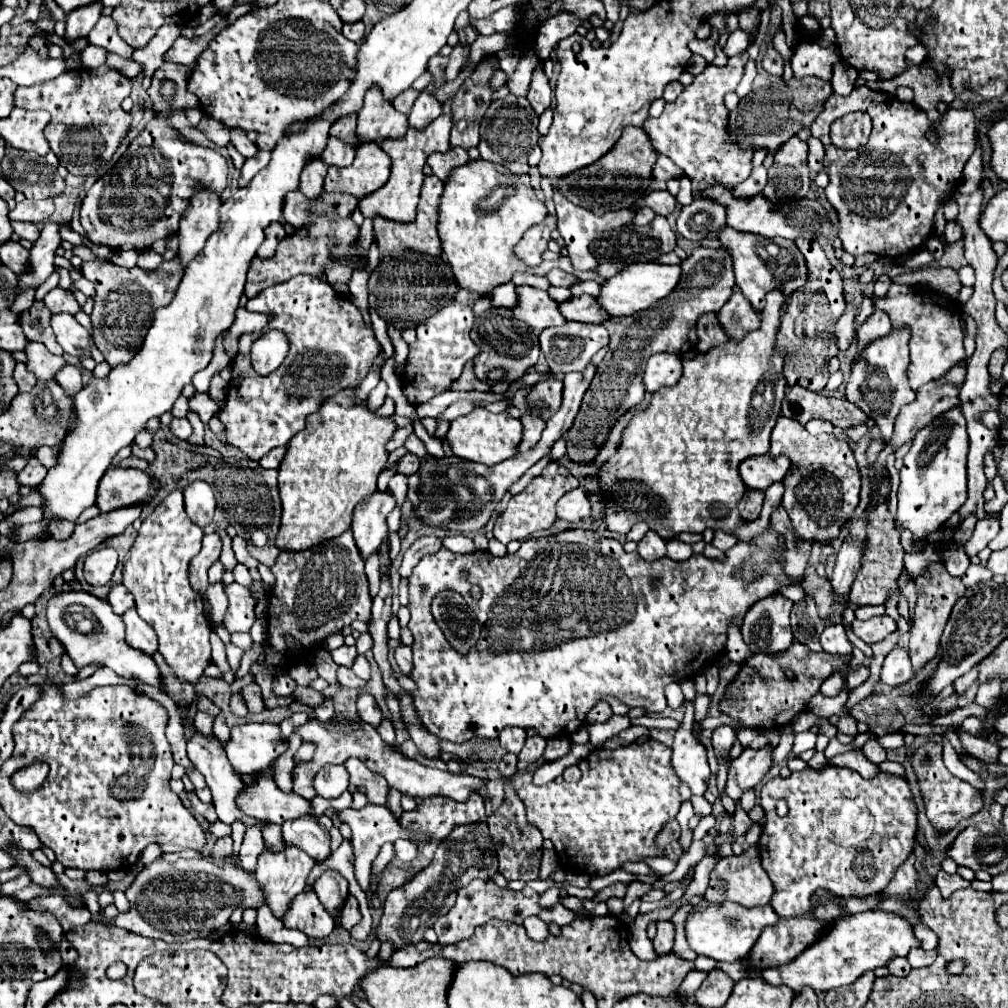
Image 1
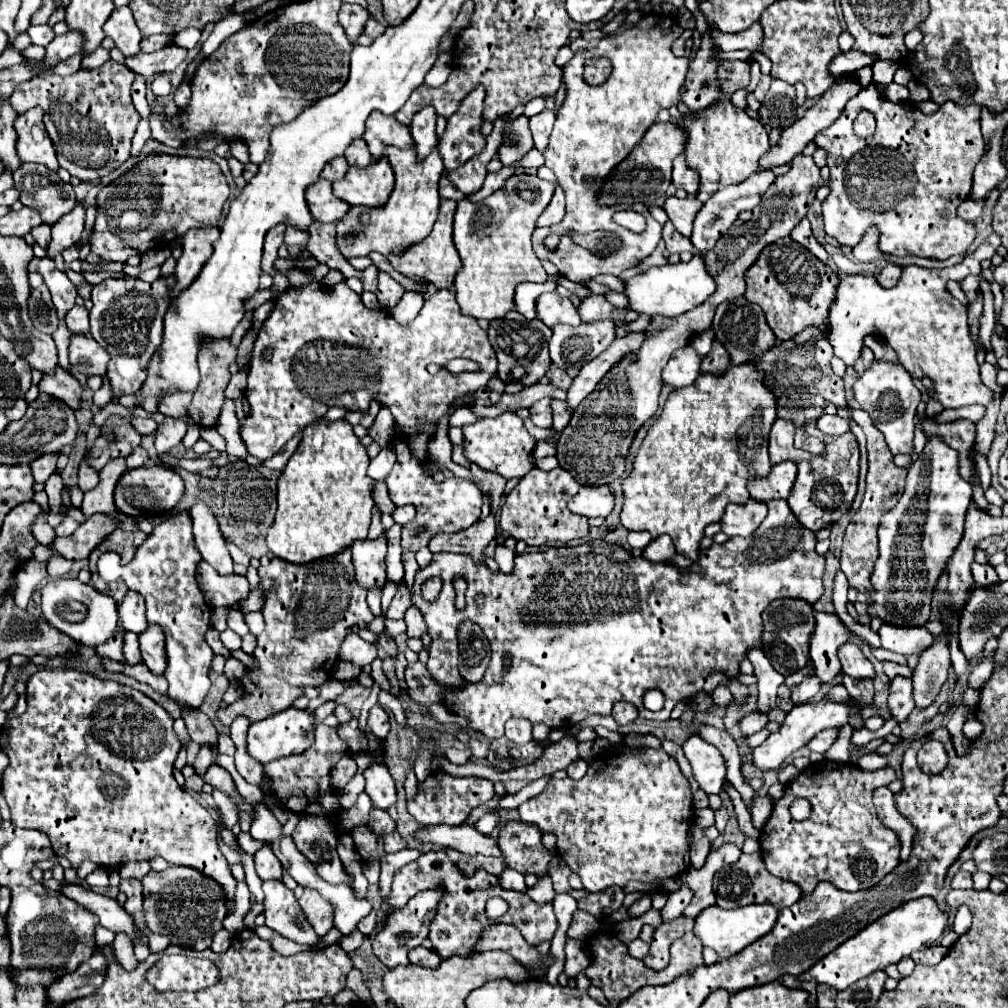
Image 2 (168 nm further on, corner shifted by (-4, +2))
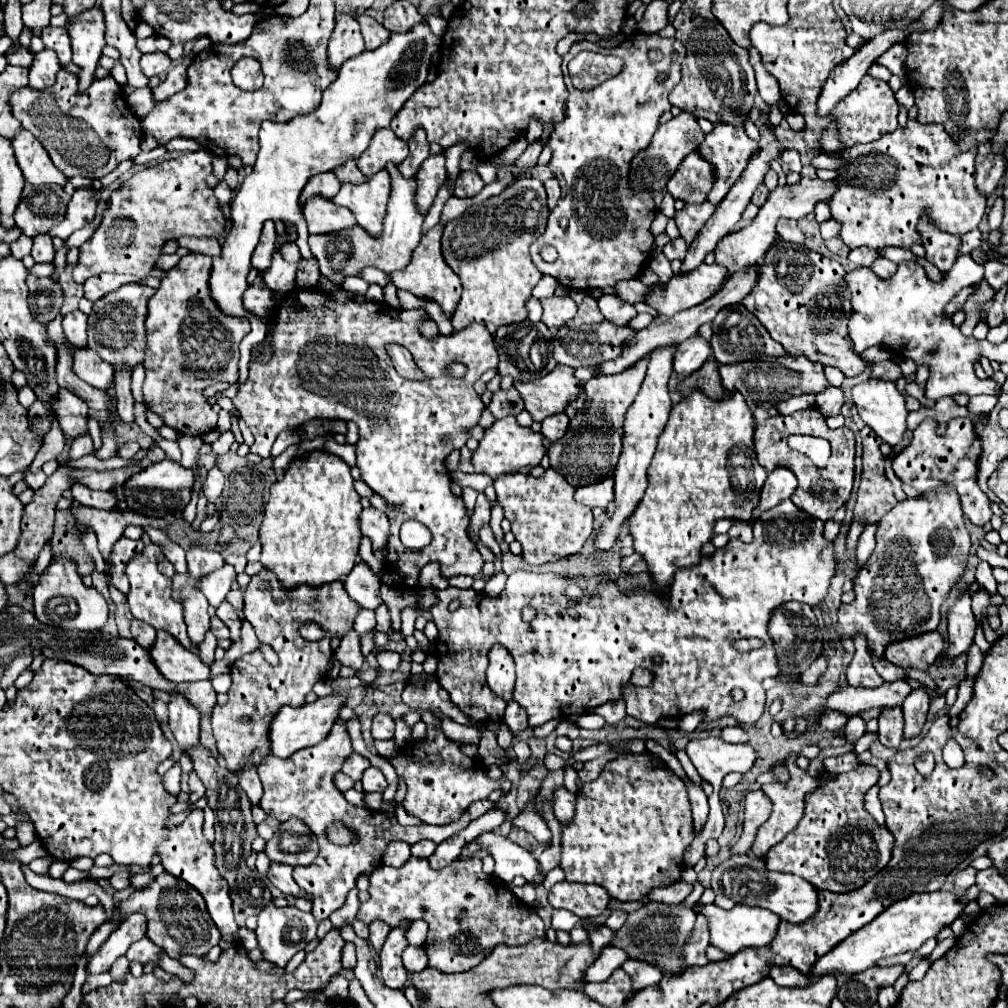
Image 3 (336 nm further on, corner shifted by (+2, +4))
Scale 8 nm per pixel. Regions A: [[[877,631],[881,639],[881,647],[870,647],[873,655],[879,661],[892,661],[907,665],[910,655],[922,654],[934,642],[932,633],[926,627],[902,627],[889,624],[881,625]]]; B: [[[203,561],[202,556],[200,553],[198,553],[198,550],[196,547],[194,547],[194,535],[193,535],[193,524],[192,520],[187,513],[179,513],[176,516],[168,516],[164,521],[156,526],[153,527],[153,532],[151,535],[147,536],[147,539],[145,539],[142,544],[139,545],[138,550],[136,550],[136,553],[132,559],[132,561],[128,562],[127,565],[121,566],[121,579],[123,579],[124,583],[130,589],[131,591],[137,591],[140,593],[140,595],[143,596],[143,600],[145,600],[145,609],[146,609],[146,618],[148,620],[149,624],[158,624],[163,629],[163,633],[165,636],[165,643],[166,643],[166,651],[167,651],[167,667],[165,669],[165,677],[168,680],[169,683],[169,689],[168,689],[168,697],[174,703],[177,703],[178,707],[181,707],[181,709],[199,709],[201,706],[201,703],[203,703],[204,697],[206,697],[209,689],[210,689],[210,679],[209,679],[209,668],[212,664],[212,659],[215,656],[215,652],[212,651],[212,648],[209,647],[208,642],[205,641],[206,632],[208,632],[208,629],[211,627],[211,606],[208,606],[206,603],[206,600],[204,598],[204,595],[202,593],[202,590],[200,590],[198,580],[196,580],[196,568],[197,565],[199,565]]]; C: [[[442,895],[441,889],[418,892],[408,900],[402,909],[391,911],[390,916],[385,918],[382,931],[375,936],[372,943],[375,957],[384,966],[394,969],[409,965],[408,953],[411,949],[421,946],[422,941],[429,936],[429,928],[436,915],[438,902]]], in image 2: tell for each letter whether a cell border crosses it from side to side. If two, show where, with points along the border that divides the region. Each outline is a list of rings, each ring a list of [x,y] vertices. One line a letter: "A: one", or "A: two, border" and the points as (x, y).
A: two, border (881, 646), (898, 652), (905, 657)
B: one
C: one

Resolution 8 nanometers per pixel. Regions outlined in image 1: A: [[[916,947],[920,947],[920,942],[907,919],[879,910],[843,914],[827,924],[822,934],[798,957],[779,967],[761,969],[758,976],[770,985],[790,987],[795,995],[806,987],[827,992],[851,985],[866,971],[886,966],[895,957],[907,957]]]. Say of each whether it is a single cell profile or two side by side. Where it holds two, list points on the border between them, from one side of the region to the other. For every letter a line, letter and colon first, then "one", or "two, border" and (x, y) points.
A: one

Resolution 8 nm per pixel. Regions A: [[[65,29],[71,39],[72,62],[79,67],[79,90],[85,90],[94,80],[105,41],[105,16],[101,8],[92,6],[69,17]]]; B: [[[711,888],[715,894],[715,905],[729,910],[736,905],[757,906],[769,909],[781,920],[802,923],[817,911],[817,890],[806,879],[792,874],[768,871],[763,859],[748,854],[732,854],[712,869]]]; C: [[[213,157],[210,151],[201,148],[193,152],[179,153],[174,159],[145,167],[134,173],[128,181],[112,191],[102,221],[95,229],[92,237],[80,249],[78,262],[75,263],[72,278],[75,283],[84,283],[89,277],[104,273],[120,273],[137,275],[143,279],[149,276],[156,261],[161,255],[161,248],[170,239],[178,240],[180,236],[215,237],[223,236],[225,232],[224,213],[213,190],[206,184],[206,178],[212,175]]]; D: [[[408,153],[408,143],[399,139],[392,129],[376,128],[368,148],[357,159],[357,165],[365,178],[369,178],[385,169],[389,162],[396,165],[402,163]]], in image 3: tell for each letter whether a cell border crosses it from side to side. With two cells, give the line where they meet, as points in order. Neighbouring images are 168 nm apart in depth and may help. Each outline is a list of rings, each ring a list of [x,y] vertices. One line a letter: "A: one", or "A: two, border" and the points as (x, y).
A: one
B: one
C: one
D: one

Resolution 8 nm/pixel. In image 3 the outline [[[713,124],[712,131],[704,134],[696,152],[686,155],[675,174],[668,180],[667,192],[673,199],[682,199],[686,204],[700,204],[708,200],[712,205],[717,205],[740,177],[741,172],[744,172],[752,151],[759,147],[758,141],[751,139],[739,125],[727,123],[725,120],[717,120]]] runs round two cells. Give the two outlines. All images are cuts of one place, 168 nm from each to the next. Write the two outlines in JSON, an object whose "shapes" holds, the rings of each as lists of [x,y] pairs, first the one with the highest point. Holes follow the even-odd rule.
{"shapes":[[[[717,120],[713,122],[712,131],[704,134],[704,139],[701,140],[700,147],[696,148],[697,154],[704,158],[705,162],[709,163],[713,172],[713,184],[711,191],[708,192],[706,199],[712,205],[720,203],[732,184],[740,177],[741,172],[744,172],[745,164],[748,163],[749,156],[752,151],[759,147],[758,141],[751,139],[744,128],[733,123],[727,123],[725,120]]],[[[693,152],[684,157],[675,174],[668,180],[667,192],[673,199],[682,199],[686,204],[700,204],[707,201],[706,196],[712,184],[711,166],[697,152]]]]}

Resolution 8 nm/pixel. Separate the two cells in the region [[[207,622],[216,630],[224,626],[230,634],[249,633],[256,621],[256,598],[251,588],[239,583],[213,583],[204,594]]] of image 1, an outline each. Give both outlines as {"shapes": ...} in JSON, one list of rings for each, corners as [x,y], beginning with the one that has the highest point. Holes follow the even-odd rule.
{"shapes":[[[[221,582],[213,583],[204,594],[205,617],[213,630],[223,626],[224,615],[228,608],[228,598],[225,595],[224,587],[225,584]]],[[[233,582],[225,584],[224,591],[228,598],[228,608],[223,626],[230,634],[249,633],[257,618],[254,615],[256,598],[251,588]]]]}

